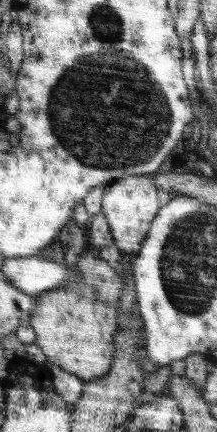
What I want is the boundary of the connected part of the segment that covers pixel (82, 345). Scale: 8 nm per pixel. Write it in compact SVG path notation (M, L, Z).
M90 252L83 254L82 259L74 265L74 271L78 273L78 279L80 279L78 282L69 282L66 286L61 286L60 288L55 288L38 294L37 307L35 307L35 313L33 313L33 317L29 319L29 322L31 327L33 327L33 331L36 333L35 344L37 344L41 348L41 351L46 355L47 360L49 361L48 364L58 365L61 369L64 369L87 382L106 376L110 372L110 368L113 367L114 352L116 351L116 347L114 346L114 336L117 335L120 330L122 321L118 307L120 306L119 303L122 297L122 292L125 291L126 280L122 273L114 266L111 266L106 259Z

